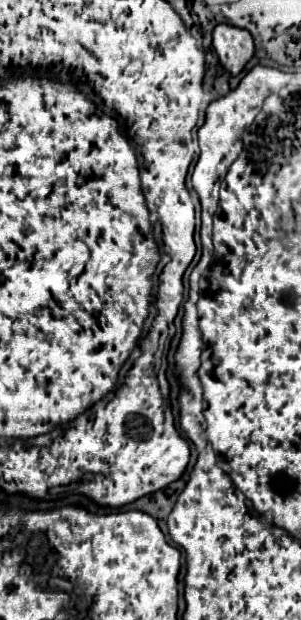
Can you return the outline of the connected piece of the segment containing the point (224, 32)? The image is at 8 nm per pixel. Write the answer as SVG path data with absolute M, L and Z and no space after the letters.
M216 25L212 45L224 69L232 75L238 75L254 55L252 35L246 29L232 25Z

